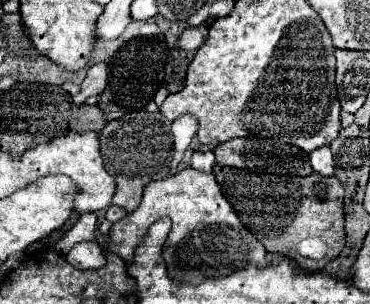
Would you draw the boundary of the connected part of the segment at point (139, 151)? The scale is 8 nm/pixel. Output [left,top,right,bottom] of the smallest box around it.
[100,102,174,212]

